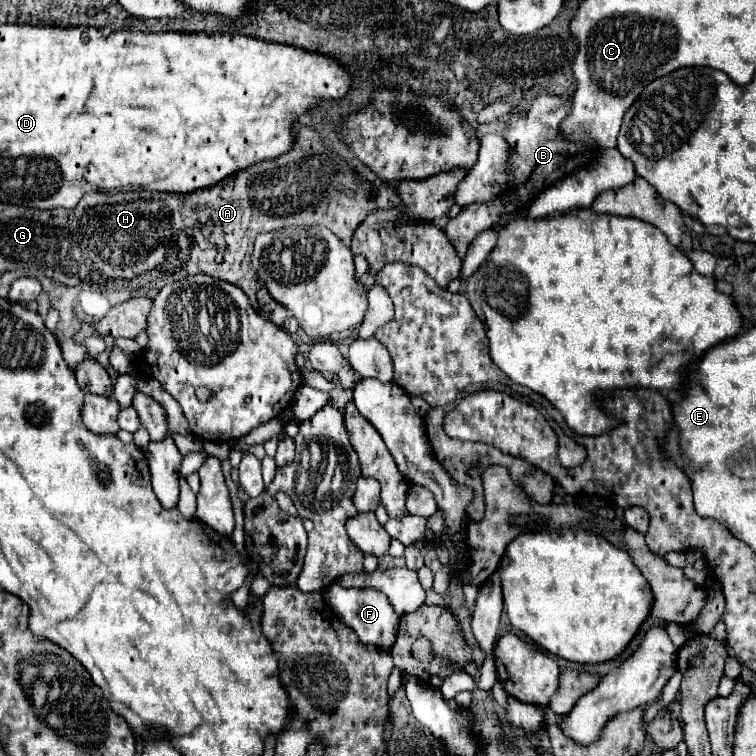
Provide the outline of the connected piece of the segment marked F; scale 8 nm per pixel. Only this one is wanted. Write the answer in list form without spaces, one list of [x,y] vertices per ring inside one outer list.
[[[332,583],[322,595],[330,603],[330,607],[336,611],[336,615],[344,623],[348,623],[352,631],[356,631],[360,643],[374,645],[384,651],[392,649],[392,643],[396,641],[400,617],[396,615],[392,603],[388,603],[386,595],[380,595],[380,591],[374,591],[374,589],[344,589],[338,583]]]

